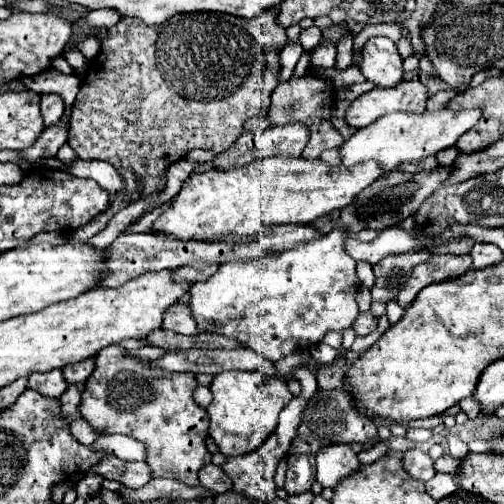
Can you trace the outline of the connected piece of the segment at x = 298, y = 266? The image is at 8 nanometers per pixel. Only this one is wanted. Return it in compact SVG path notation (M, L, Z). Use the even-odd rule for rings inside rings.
M335 229L311 243L301 243L295 249L281 251L279 255L267 255L263 259L233 261L221 265L219 271L211 275L207 281L191 285L189 307L193 309L193 317L197 319L199 329L235 337L243 347L251 347L261 357L277 361L287 353L317 345L321 337L331 329L343 331L351 327L351 323L359 315L355 303L359 279L355 273L353 257L345 253L347 237L349 233L341 233L341 229Z

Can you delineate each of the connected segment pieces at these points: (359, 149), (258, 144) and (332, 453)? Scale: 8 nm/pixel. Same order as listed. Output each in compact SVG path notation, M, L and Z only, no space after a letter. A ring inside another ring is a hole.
M439 109L439 111L425 111L425 113L389 113L385 117L379 117L373 125L367 125L365 129L357 129L357 133L341 145L341 159L345 167L351 167L367 159L375 159L383 163L385 171L393 171L403 161L423 159L423 157L439 153L441 149L455 145L457 139L479 121L479 117L481 117L481 109L465 109L465 111Z
M301 123L269 127L259 135L241 133L239 141L235 141L233 147L229 147L225 153L215 155L213 167L217 171L229 171L273 155L299 157L307 145L307 139L309 139L309 129L305 129Z
M329 445L317 453L317 481L323 487L335 487L359 467L361 461L349 445Z

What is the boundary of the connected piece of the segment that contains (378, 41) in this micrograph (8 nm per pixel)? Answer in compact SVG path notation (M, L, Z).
M371 37L361 49L361 73L367 81L373 81L377 87L393 87L403 79L401 63L403 59L397 53L397 47L387 37Z

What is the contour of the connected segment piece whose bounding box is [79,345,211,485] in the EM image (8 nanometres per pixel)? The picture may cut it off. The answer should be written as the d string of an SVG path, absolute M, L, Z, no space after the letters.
M109 345L95 357L95 371L85 383L79 411L101 433L123 433L143 441L153 477L171 477L197 485L197 473L211 461L211 453L205 445L209 417L203 407L193 403L195 387L195 373L171 373L129 355L119 345Z

